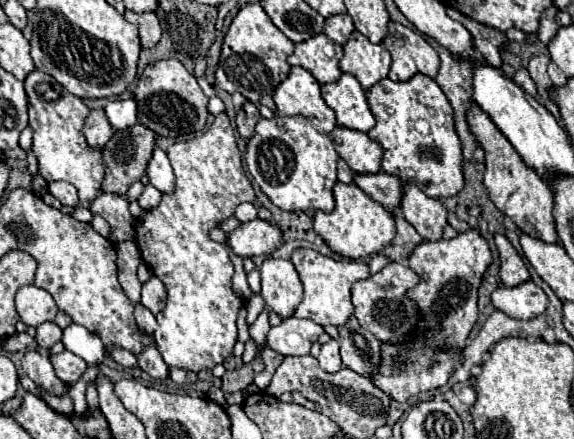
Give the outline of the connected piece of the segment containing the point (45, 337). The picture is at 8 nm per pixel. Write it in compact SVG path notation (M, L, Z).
M45 322L45 324L41 324L39 328L37 328L37 336L35 336L35 340L37 340L37 344L41 346L41 348L51 348L55 342L59 342L63 338L63 330L55 324L55 322Z

